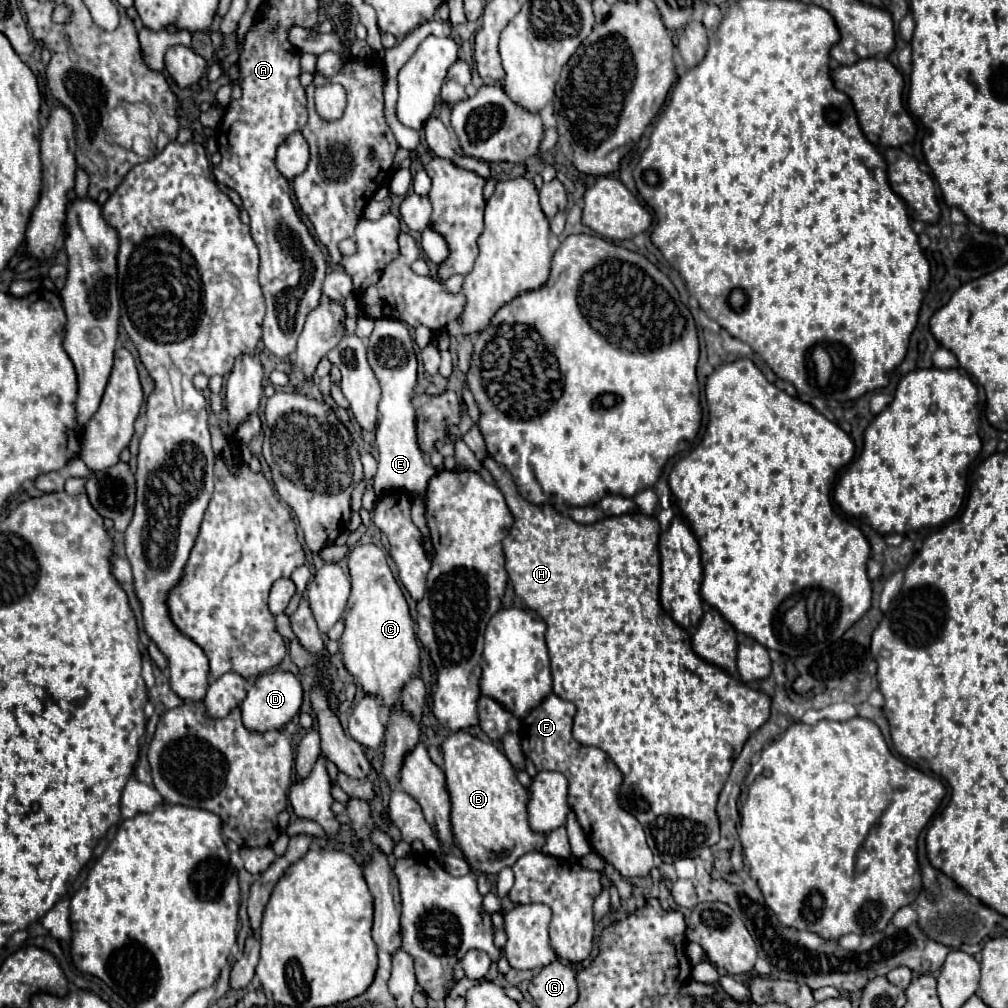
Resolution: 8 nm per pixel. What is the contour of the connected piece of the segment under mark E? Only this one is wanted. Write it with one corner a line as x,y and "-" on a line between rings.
377,319
375,329
369,337
367,349
369,365
381,385
379,401
379,425
377,425
377,449
379,449
379,471
375,475
375,497
383,497
385,491
425,491
429,479
437,473
435,467
427,465
417,445
415,435
415,409
411,405
411,393
417,381
417,359
413,353
413,341
407,325
397,319

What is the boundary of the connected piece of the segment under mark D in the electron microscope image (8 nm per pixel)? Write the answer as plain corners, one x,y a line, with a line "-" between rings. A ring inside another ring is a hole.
285,671
263,673
255,679
245,701
241,703
243,725
249,731
255,731
255,733
265,733
265,731
271,731
271,729
279,731
299,713
301,701
303,701
303,689
301,689
299,679
293,673
285,673

